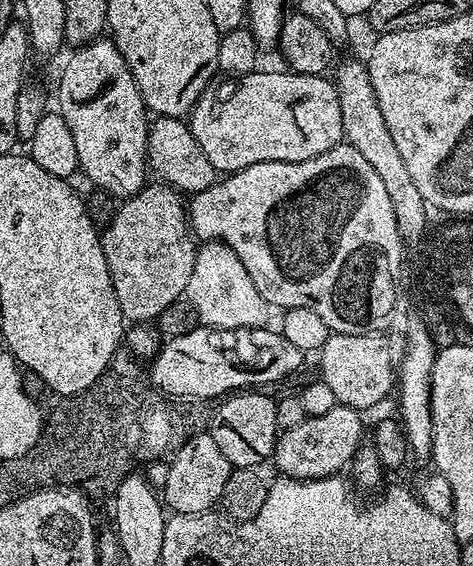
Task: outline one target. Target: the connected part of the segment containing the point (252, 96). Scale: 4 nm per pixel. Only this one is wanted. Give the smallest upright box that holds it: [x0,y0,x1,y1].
[189,69,344,173]

